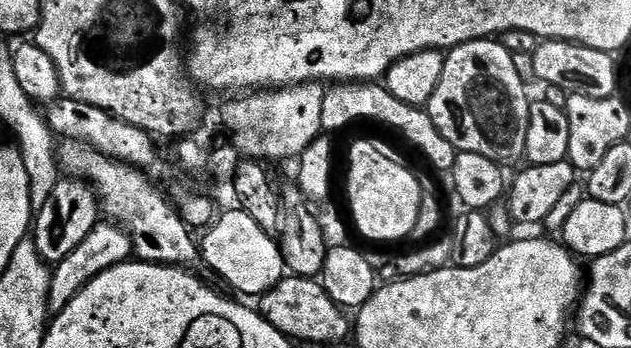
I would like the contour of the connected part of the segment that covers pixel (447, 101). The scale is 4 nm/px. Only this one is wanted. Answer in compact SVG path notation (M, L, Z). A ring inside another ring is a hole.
M497 39L468 41L465 45L457 45L456 48L448 50L443 79L435 89L435 95L429 100L427 112L435 127L439 127L443 139L447 139L447 143L451 143L458 153L483 155L483 159L491 159L502 167L517 164L520 166L526 160L531 96L529 97L529 89L521 78L517 61L514 53L507 51L507 47L503 47Z

